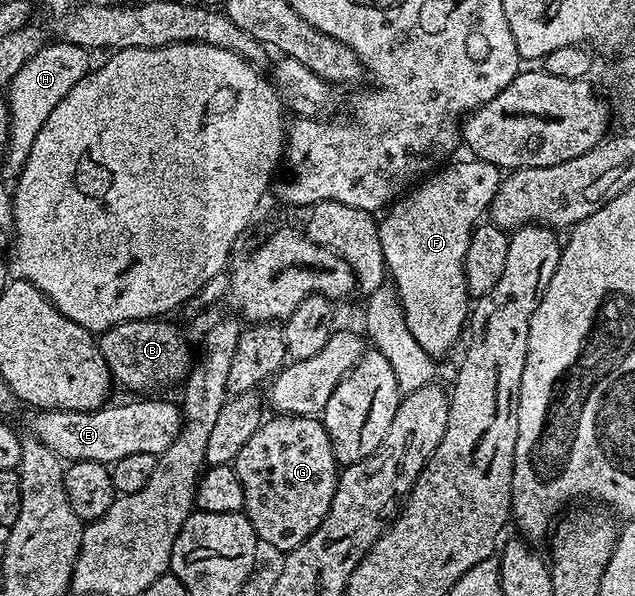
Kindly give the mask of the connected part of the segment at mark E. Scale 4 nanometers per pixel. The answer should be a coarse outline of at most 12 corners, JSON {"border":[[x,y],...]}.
{"border":[[136,397],[33,410],[27,430],[65,464],[111,465],[174,444],[181,408]]}

